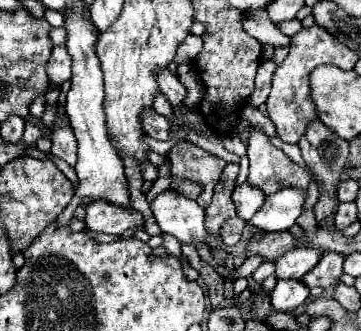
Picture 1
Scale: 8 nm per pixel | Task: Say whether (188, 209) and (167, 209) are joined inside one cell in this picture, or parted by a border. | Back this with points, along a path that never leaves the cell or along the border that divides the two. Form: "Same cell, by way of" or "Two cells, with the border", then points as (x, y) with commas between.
Same cell, by way of (178, 211)

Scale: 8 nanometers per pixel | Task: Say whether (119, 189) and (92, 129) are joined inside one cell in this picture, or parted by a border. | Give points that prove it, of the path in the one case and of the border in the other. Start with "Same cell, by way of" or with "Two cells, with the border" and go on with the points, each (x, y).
Same cell, by way of (114, 186), (109, 177)

